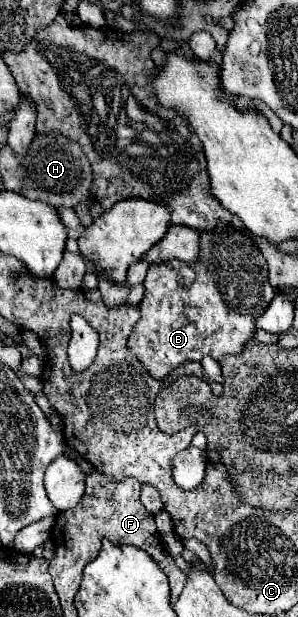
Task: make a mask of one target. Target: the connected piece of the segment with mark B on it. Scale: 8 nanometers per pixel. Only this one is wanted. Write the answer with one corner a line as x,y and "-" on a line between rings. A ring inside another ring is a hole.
219,221
213,231
199,229
199,237
201,247
199,259
195,263
183,265
181,261
167,261
151,265
143,283
145,297
139,303
141,319
129,335
127,347
157,379
165,379
167,373
185,361
201,361
203,355
219,359
227,353
239,353
243,343
247,343
255,331
255,317
267,309
275,295
267,281
267,265
263,265
263,257
259,257
259,249
255,249
253,237
249,233
229,227
227,221
-
183,267
191,267
195,277
181,277

